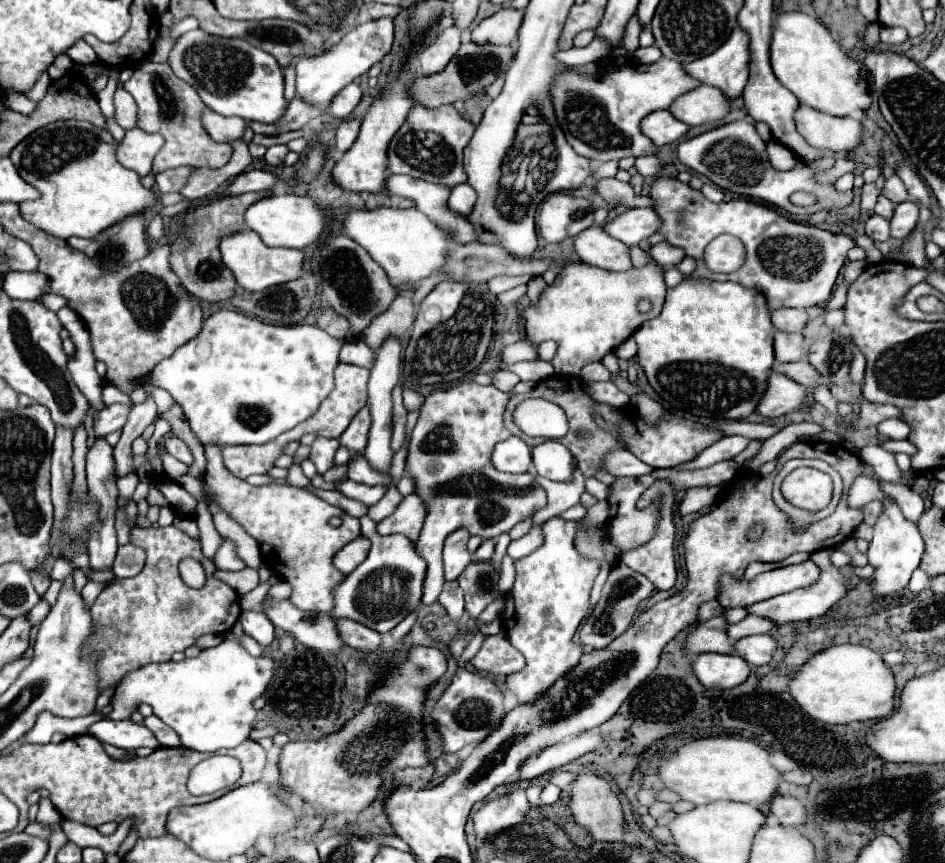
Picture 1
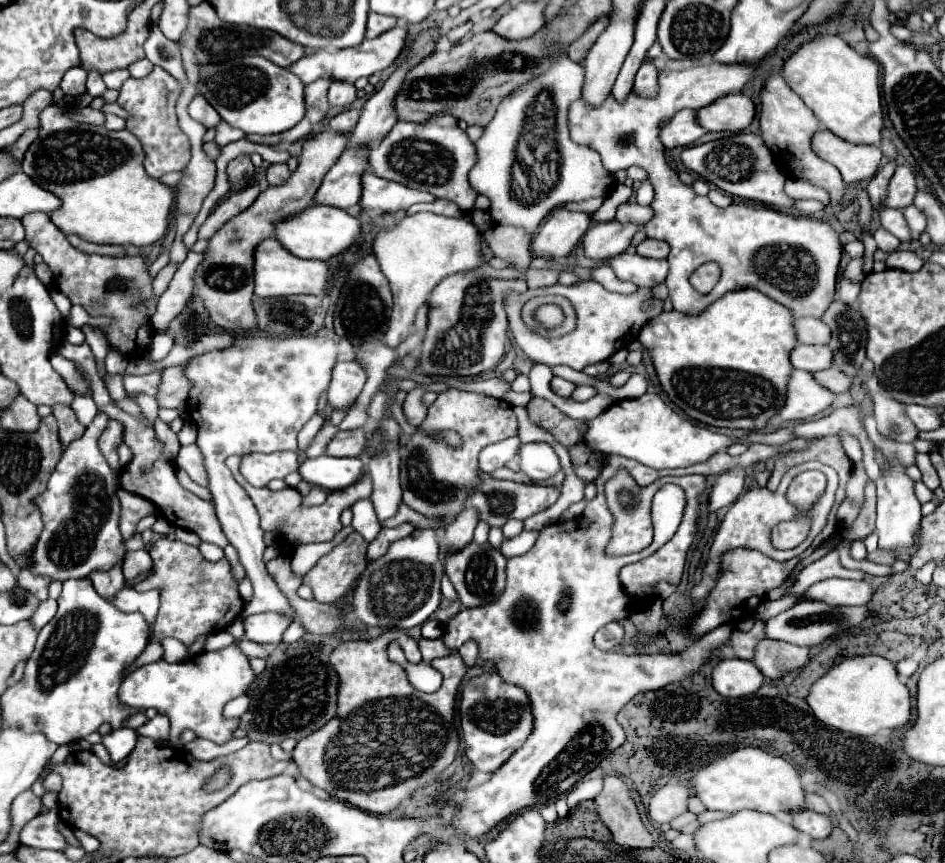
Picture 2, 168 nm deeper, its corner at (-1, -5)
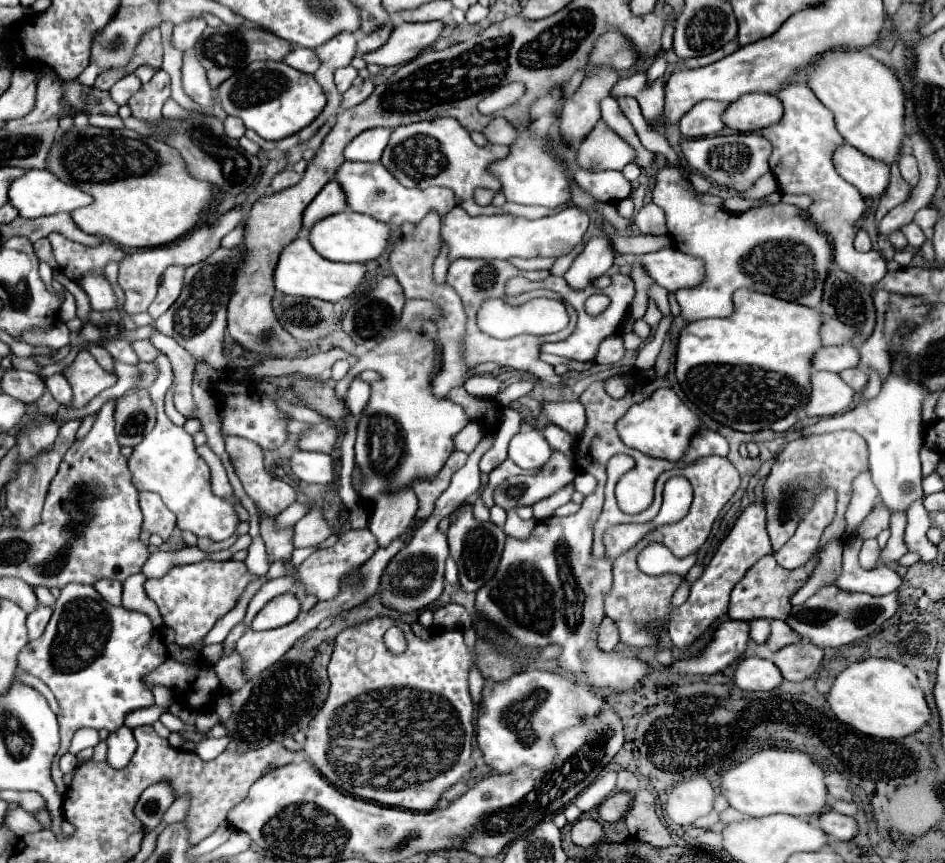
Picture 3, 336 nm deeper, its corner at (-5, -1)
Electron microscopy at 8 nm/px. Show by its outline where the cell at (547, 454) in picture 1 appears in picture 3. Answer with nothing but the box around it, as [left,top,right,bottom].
[508,429,552,469]

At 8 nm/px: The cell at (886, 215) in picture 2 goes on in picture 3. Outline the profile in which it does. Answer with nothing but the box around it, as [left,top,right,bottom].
[900,223,926,247]

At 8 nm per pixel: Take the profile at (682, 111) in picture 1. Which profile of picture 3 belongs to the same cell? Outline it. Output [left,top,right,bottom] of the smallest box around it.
[722,93,782,131]

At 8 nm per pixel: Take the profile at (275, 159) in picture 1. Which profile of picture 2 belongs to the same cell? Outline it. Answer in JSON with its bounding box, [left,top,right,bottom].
[266,165,290,185]

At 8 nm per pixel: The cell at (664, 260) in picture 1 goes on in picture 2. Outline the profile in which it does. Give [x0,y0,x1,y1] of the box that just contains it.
[636,237,670,259]

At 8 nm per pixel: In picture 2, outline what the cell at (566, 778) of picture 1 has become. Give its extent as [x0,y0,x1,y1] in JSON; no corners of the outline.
[566,773,602,807]

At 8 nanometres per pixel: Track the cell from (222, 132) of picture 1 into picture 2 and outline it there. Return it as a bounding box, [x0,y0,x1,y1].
[188,93,220,127]

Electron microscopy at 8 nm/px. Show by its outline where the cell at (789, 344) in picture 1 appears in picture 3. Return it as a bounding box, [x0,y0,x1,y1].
[812,345,860,373]

